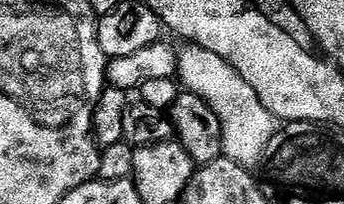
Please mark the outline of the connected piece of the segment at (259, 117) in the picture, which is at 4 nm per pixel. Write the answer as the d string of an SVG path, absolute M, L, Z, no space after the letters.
M184 43L178 49L179 70L177 80L186 91L197 94L217 114L223 131L223 156L237 162L243 168L258 169L261 158L265 154L265 146L274 138L277 131L275 116L265 110L261 98L257 98L257 90L225 62L225 58L217 58L213 50L205 50L196 44Z

